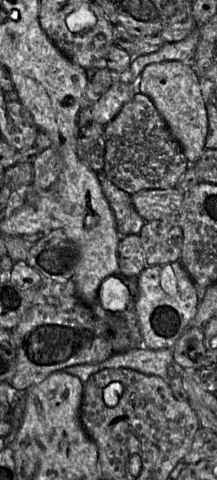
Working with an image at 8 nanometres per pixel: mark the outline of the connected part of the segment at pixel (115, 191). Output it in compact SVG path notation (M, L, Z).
M103 171L98 172L97 176L103 194L114 213L120 238L139 234L146 221L135 209L131 194L114 185Z

